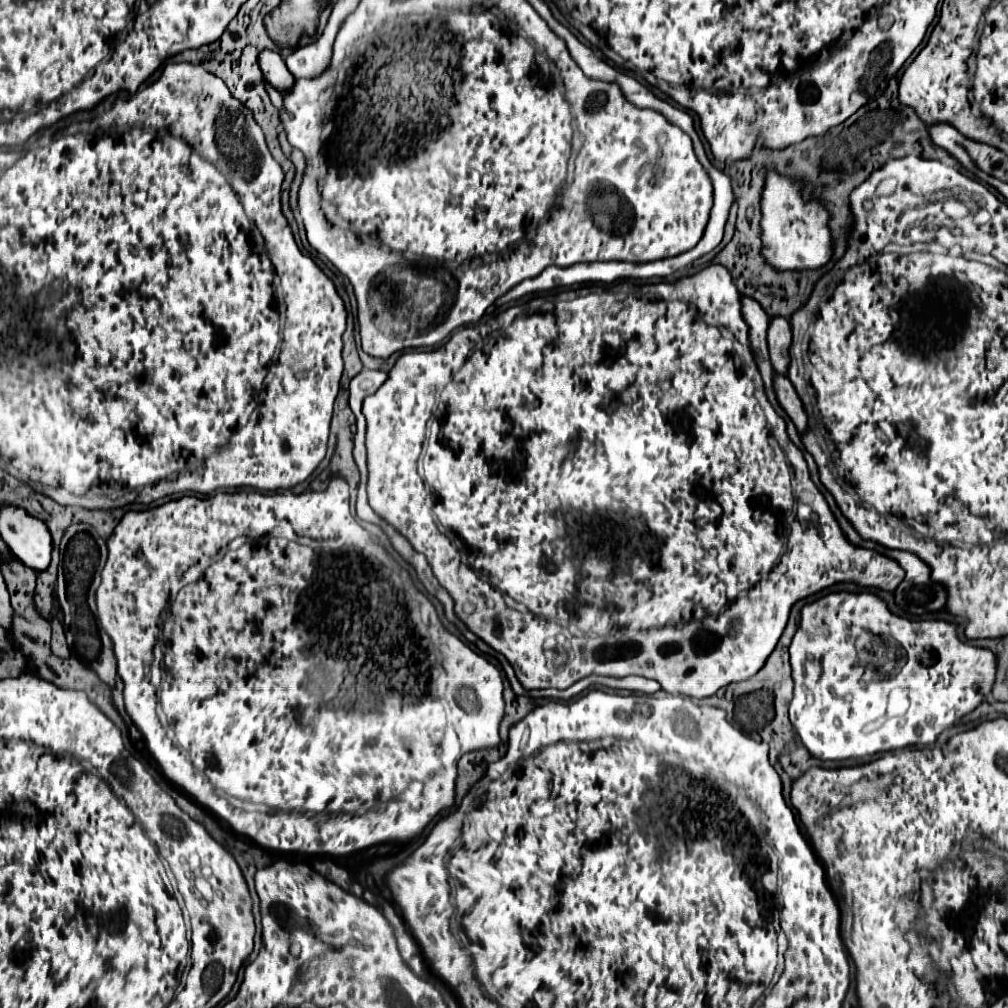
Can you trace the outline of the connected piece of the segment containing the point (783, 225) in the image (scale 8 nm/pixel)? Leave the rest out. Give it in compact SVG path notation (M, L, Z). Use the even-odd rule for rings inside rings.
M777 170L767 172L763 200L761 200L761 242L763 256L777 270L805 270L821 268L831 258L831 234L827 230L829 214L817 202L803 202L801 182L781 176Z

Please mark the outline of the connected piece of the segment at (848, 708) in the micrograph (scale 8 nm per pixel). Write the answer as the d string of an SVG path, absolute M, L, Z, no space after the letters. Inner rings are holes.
M835 592L819 598L813 604L807 604L801 612L799 628L789 646L789 656L792 678L795 680L795 696L789 704L789 718L803 746L819 760L863 758L893 748L933 744L943 730L959 722L961 716L975 710L991 694L995 680L995 654L991 654L991 650L975 648L959 640L955 626L949 622L915 622L899 618L887 610L881 598L869 592ZM895 668L899 668L895 678L883 678L885 674L893 674Z

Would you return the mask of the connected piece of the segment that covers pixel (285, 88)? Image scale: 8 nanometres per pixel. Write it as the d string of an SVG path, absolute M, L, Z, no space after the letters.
M265 50L259 56L259 64L261 64L261 70L263 70L265 82L269 82L277 92L285 94L285 92L289 92L293 88L295 78L289 74L283 58L277 52Z

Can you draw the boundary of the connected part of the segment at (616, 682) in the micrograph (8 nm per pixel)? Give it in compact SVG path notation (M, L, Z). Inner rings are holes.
M585 676L579 682L575 682L573 686L569 686L567 690L531 690L525 692L523 696L531 696L531 698L555 698L555 700L571 700L573 696L581 694L583 690L587 690L589 686L607 686L607 688L619 688L619 690L631 690L631 692L645 692L645 694L653 694L657 692L661 686L655 680L649 678L641 678L641 676L625 676L625 678L613 678L613 676Z

